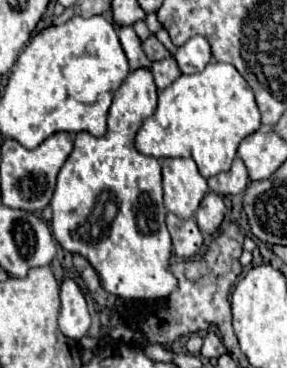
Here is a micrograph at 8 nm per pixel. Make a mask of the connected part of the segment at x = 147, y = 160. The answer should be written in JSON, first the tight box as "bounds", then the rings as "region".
{"bounds":[50,67,178,299],"region":[[[138,67],[130,71],[124,83],[114,93],[114,101],[108,113],[108,131],[102,137],[94,137],[88,131],[76,133],[74,149],[62,165],[50,201],[52,207],[52,231],[56,241],[70,253],[80,253],[98,271],[102,285],[108,293],[122,299],[158,299],[170,295],[178,281],[168,271],[168,257],[172,251],[170,233],[166,229],[166,209],[162,203],[162,175],[160,163],[154,157],[140,155],[134,147],[136,131],[142,121],[156,111],[158,89],[152,71]]]}

